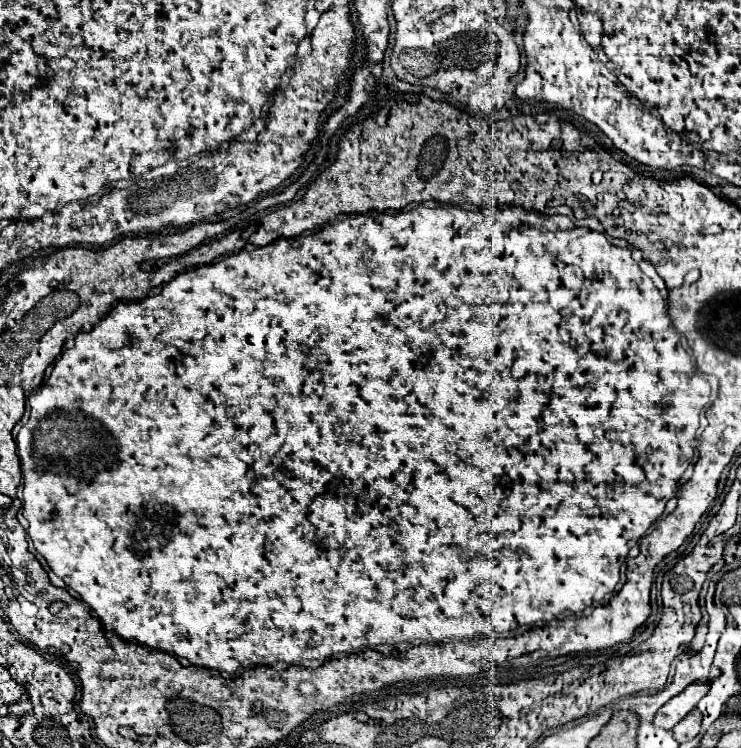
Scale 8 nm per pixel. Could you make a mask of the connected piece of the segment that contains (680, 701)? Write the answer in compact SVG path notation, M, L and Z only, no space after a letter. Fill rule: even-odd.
M690 684L686 690L682 690L678 696L668 700L654 716L654 726L672 730L692 708L696 708L698 700L708 692L706 684Z

